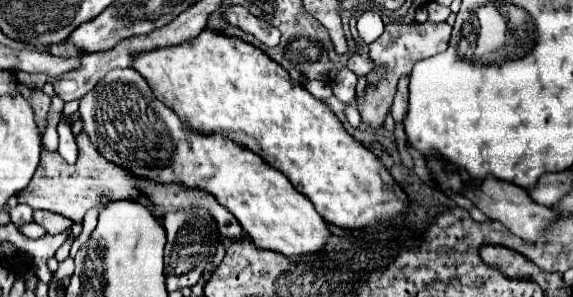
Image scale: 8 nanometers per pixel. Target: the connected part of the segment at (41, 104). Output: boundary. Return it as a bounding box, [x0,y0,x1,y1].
[16,83,50,133]

